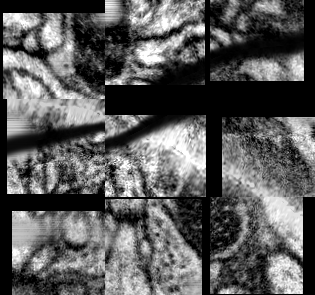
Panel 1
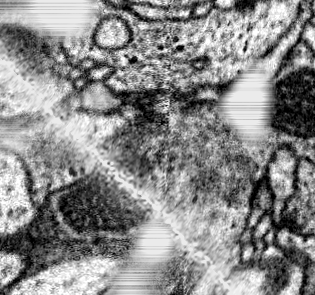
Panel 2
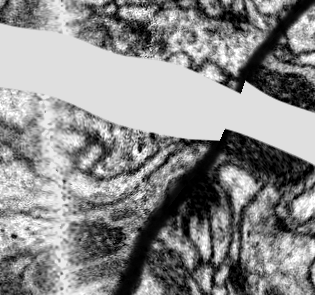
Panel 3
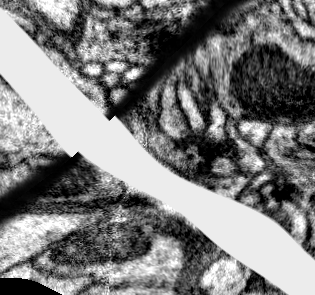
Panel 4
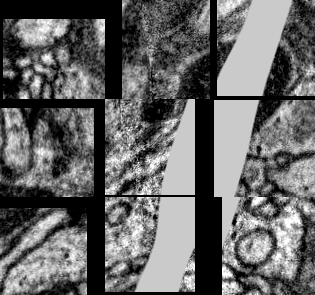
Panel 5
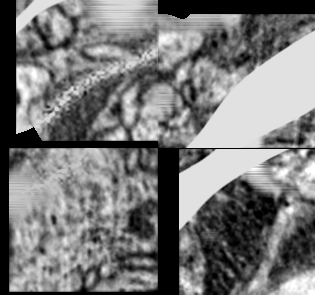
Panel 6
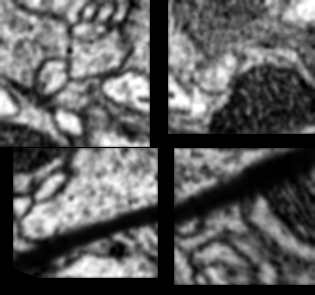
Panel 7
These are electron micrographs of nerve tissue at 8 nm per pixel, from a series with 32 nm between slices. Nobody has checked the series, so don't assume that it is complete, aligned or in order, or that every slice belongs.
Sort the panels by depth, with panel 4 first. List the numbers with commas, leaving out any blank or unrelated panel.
4, 3, 1, 5, 2, 6, 7

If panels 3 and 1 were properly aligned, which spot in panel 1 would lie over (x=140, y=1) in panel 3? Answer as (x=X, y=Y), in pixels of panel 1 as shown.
(x=41, y=173)

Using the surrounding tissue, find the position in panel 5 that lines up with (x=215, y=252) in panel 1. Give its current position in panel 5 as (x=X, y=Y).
(x=288, y=72)

